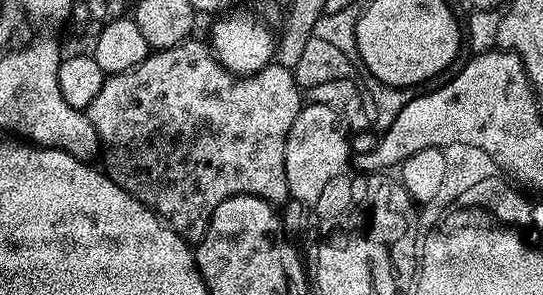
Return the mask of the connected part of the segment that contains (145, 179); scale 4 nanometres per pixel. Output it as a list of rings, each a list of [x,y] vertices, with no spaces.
[[[196,40],[149,52],[138,67],[105,76],[102,91],[86,110],[100,137],[109,179],[192,243],[203,237],[208,220],[226,199],[254,195],[273,203],[289,200],[286,139],[302,108],[302,90],[289,66],[273,63],[256,73],[237,75],[217,59],[211,44]]]

